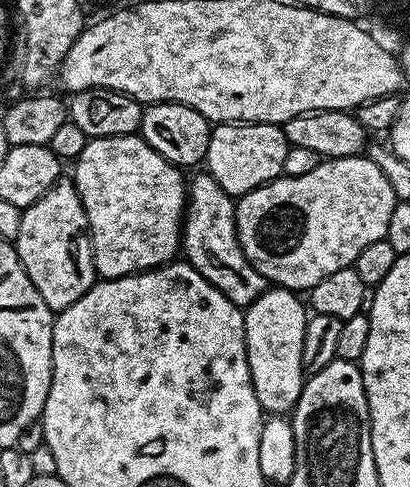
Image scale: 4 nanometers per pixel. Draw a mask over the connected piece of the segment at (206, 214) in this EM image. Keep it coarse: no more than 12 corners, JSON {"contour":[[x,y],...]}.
{"contour":[[190,179],[181,250],[234,306],[269,283],[249,264],[236,199]]}

